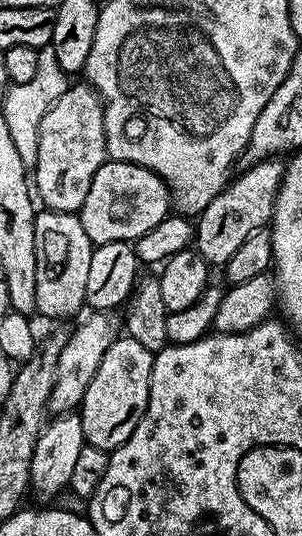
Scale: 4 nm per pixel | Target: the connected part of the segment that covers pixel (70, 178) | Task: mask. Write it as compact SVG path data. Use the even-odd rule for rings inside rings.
M77 83L70 84L69 88L66 89L65 93L63 95L59 95L59 99L55 104L50 107L50 109L47 111L47 115L43 115L43 123L39 127L39 155L37 156L37 163L36 165L32 166L31 169L31 181L32 184L35 186L35 193L36 196L39 198L41 196L42 206L44 206L45 209L54 209L55 211L63 211L64 213L77 213L81 208L83 207L83 199L87 199L87 190L91 188L91 179L95 179L95 171L99 171L99 167L102 165L104 161L107 160L107 154L105 152L105 106L101 104L100 97L97 96L94 88L92 85L88 83L80 83L81 85L77 85Z

